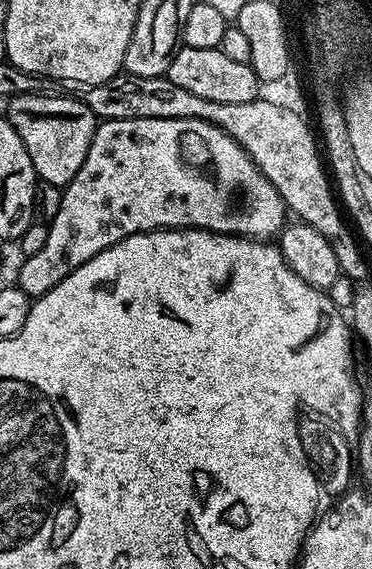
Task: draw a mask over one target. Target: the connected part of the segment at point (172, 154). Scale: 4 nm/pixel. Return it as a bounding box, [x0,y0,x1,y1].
[16,119,288,297]

